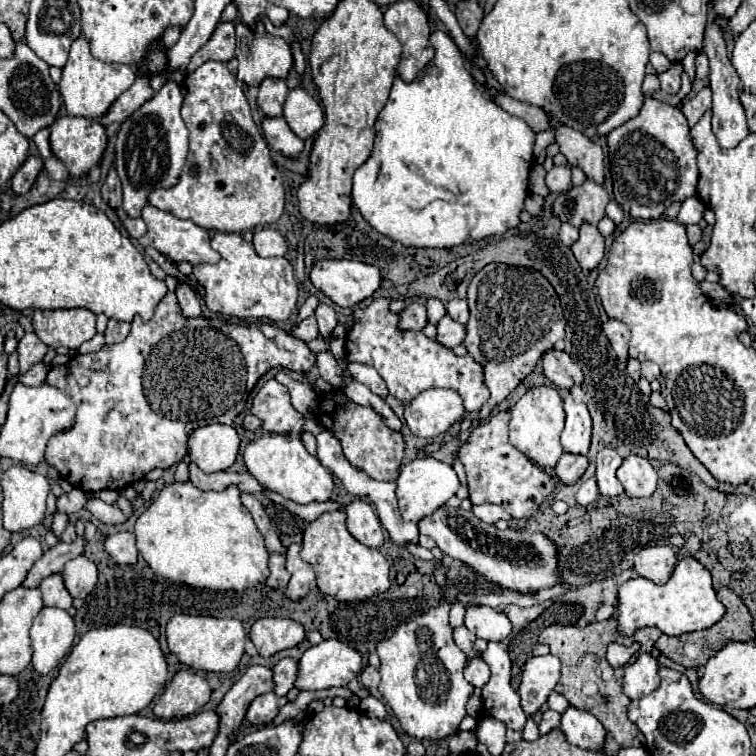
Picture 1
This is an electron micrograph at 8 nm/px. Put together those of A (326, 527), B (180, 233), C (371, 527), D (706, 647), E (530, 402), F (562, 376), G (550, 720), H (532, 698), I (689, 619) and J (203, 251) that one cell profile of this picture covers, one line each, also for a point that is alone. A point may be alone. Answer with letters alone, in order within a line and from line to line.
A
B J
C
D
E
F
G
H
I

